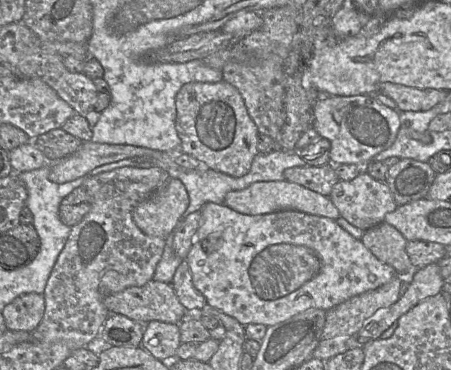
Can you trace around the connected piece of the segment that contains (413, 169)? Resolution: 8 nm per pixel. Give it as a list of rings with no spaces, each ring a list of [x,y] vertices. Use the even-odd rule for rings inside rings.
[[[404,158],[389,167],[385,182],[398,207],[426,198],[435,176],[428,162]]]

